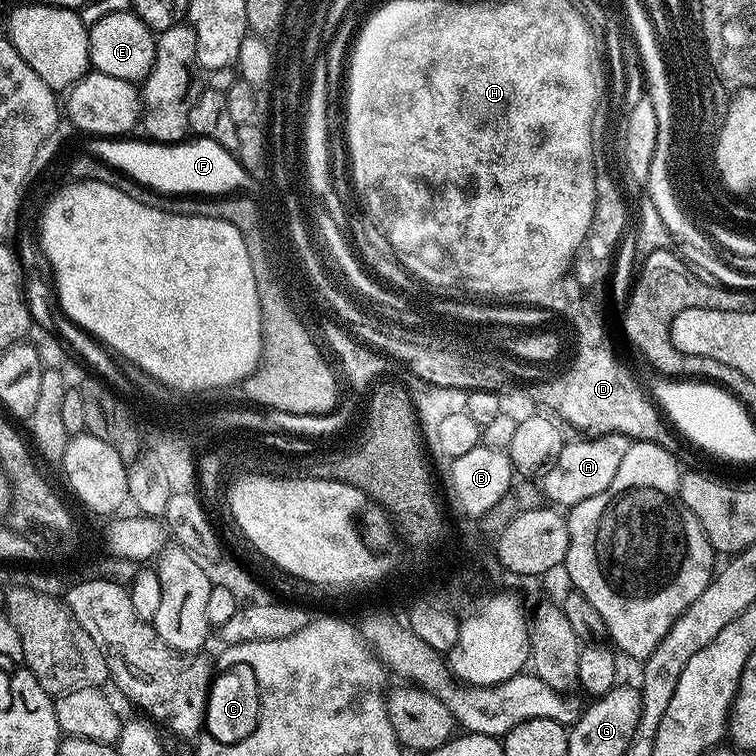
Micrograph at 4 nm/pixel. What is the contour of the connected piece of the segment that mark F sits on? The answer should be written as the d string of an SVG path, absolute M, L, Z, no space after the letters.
M144 138L132 139L93 139L91 155L97 160L104 161L117 172L129 176L131 180L137 180L138 183L161 192L199 194L205 198L220 196L220 191L224 188L224 178L230 176L226 170L228 170L228 159L233 153L224 149L218 142L205 138L192 138L179 144L157 144Z

